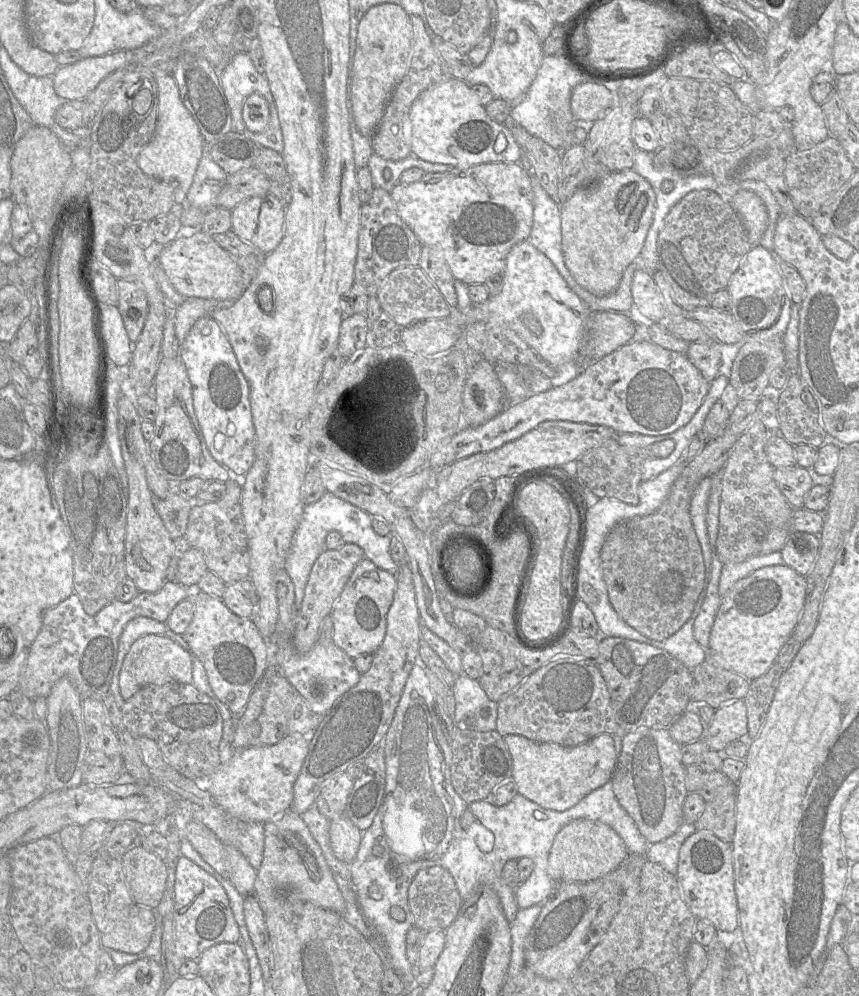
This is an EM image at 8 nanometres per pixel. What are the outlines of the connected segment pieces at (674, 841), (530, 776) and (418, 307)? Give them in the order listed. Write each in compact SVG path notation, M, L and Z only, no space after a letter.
M684 822L670 837L649 844L645 852L646 860L657 863L669 873L676 875L679 850L683 842L696 831L694 823Z
M515 734L506 735L503 740L512 758L511 780L517 793L554 811L573 807L587 794L609 782L617 764L614 739L609 734L599 734L577 746L540 743Z
M398 267L386 278L375 296L383 312L387 313L400 328L405 328L419 321L433 318L445 318L453 308L419 267Z

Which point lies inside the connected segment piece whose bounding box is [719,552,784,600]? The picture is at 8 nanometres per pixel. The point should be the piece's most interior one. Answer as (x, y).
(731, 573)

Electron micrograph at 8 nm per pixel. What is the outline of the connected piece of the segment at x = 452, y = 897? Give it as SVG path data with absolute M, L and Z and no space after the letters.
M437 865L417 872L408 889L408 903L414 925L419 929L423 931L446 930L457 917L462 898L449 871Z

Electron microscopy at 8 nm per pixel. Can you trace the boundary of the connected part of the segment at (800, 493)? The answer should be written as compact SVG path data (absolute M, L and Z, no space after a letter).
M798 465L775 468L773 477L779 490L794 509L804 507L805 497L813 486L806 468Z

